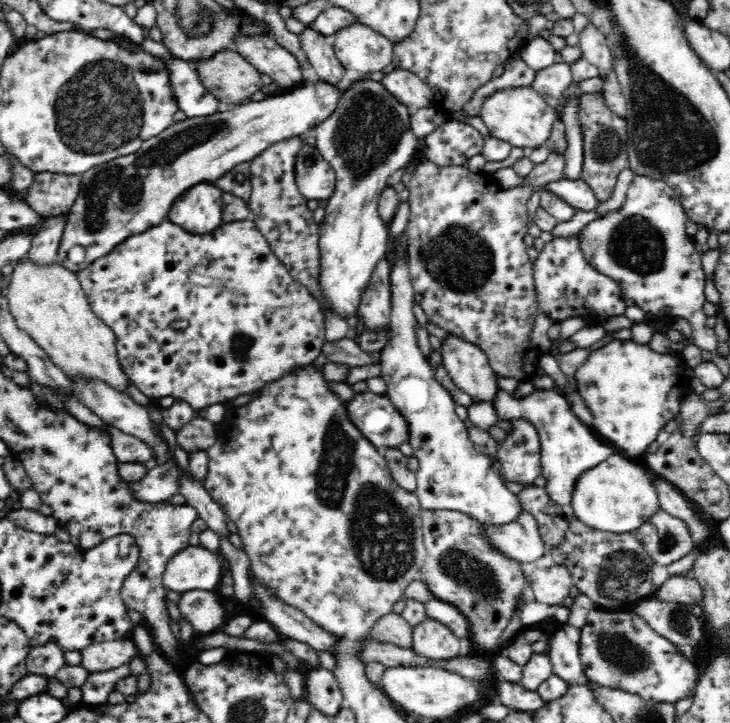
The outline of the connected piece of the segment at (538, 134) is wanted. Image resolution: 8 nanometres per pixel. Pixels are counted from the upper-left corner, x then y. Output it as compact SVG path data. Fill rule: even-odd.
M532 87L506 88L494 92L490 98L482 102L478 115L488 127L490 136L508 142L516 148L522 148L527 153L546 145L552 126L557 119L555 107L551 107L540 93Z

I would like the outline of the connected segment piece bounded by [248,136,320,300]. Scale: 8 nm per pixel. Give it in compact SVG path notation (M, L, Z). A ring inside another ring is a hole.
M301 138L282 140L267 148L262 155L250 162L252 192L248 200L251 219L269 242L272 252L302 286L316 299L320 298L318 275L320 253L318 237L320 225L308 209L307 198L302 196L295 183L294 165L301 145Z

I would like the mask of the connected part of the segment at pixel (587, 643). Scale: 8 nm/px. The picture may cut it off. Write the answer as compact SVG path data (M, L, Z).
M597 608L590 611L586 624L581 628L579 653L585 678L592 685L622 690L638 695L642 700L655 703L676 704L680 700L693 698L702 669L694 659L686 658L673 642L652 630L651 626L634 612L634 608L623 610Z

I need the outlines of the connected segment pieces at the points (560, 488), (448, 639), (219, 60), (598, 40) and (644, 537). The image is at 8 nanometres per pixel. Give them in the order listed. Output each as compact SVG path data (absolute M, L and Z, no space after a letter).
M501 389L494 406L501 420L528 421L534 424L540 440L541 475L546 479L544 489L551 501L560 507L572 504L576 484L588 470L618 453L611 444L599 437L592 427L578 419L564 392L536 390L527 397L514 398Z
M427 618L413 627L411 649L431 662L446 662L465 654L466 643L446 625Z
M231 48L217 50L210 54L208 58L194 58L192 62L194 62L194 69L202 86L222 107L229 108L251 100L252 96L256 92L260 92L264 85L260 79L262 74Z
M592 23L586 24L578 34L578 46L584 53L584 59L600 69L600 78L606 78L610 70L614 71L611 52L604 33Z
M662 509L634 534L642 542L649 560L664 566L680 560L695 548L686 524Z

